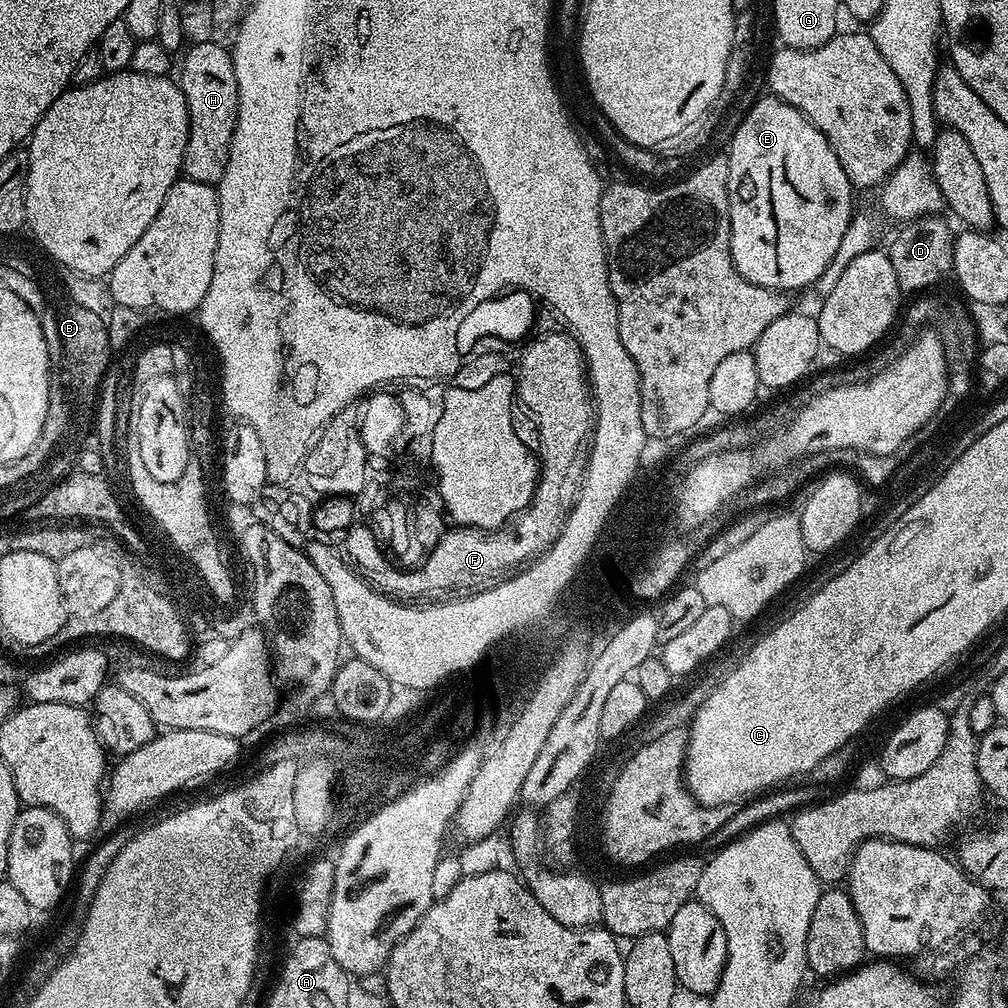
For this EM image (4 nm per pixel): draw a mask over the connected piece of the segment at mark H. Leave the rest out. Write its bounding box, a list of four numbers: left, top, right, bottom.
[178,39,238,185]

